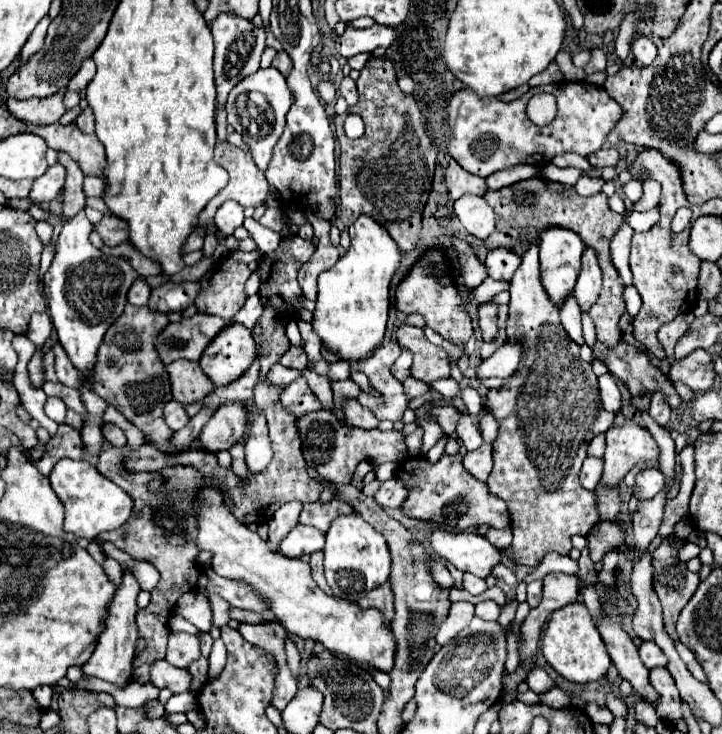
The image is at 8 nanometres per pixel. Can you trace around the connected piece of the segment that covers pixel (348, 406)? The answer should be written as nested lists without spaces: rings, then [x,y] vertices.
[[[346,399],[342,403],[342,413],[344,413],[344,419],[352,425],[360,425],[364,429],[372,429],[376,427],[380,421],[372,415],[372,411],[368,411],[364,405],[360,405],[358,399]]]

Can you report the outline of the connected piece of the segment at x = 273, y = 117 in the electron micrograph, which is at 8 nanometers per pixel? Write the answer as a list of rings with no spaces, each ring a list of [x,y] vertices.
[[[274,67],[260,69],[254,75],[248,75],[228,95],[228,101],[226,101],[228,123],[238,133],[242,133],[242,137],[252,149],[252,157],[260,171],[266,171],[268,161],[272,159],[272,149],[282,135],[290,105],[292,105],[292,93],[286,87],[286,79]]]

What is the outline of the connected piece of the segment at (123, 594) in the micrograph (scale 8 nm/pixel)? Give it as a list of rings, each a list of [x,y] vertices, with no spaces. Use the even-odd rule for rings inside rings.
[[[124,569],[124,581],[122,585],[116,589],[116,595],[110,603],[110,615],[106,621],[106,629],[102,631],[100,639],[98,639],[98,647],[92,653],[92,657],[88,659],[88,663],[82,667],[86,675],[98,677],[102,681],[110,681],[116,687],[126,687],[132,683],[132,657],[134,657],[134,649],[136,649],[136,641],[138,641],[138,627],[136,627],[136,597],[138,597],[140,585],[138,581],[132,577],[132,573],[128,569]]]

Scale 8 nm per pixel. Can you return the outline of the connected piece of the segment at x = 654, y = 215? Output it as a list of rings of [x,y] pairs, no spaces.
[[[658,207],[652,211],[646,211],[646,213],[634,211],[626,221],[634,231],[648,231],[658,221]]]

